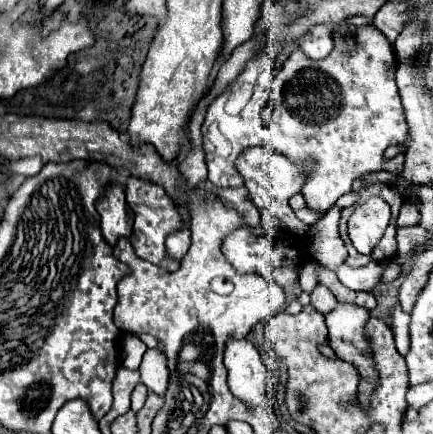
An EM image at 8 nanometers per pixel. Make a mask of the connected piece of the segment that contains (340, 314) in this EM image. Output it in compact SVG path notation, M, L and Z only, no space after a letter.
M338 304L336 310L332 310L330 314L326 314L326 326L328 326L328 346L336 352L336 356L340 360L352 362L352 366L356 366L358 374L360 374L360 390L358 390L358 400L362 402L362 408L370 406L370 396L374 392L376 380L378 380L378 370L374 366L372 360L372 352L370 352L370 340L366 336L364 326L370 320L370 312L354 306L354 304Z

